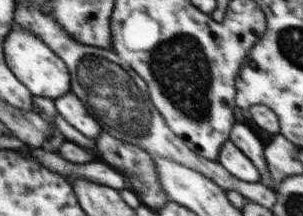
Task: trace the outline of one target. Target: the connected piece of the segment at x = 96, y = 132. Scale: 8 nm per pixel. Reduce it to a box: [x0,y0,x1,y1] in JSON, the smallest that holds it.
[54,90,103,141]

